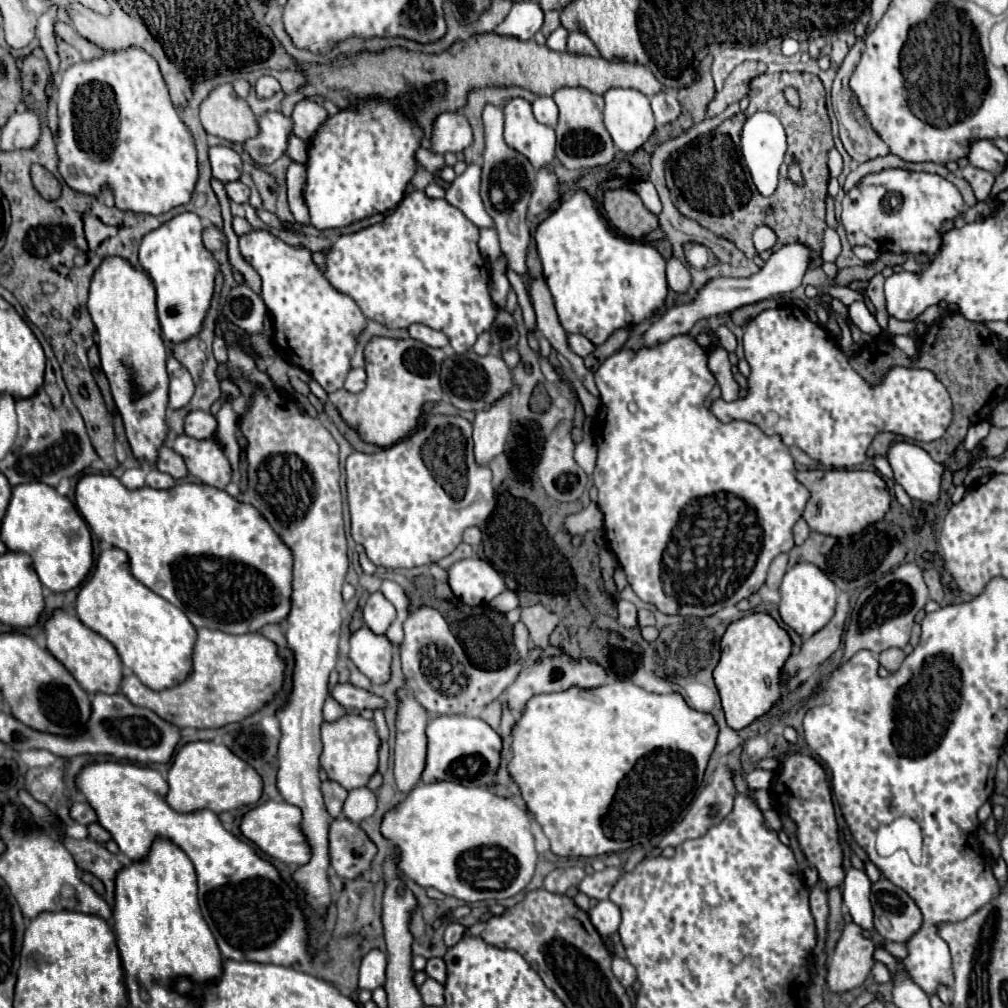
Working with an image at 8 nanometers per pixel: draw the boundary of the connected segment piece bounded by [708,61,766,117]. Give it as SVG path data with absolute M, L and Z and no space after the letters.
M744 61L742 65L738 65L726 79L724 89L716 93L714 101L708 105L708 117L714 117L716 113L722 113L728 105L740 101L748 89L750 89L750 81L758 75L762 75L766 71L764 63L758 61Z

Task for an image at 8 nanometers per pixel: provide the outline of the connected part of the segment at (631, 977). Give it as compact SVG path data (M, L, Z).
M614 957L612 961L612 971L616 975L616 979L628 989L632 987L632 983L636 981L636 969L632 967L632 963L628 959L620 959L620 957Z

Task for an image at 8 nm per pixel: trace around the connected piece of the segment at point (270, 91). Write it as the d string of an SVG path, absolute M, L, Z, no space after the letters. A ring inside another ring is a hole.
M264 75L264 77L260 77L258 79L258 83L256 83L256 93L258 93L258 97L272 97L276 91L280 89L280 83L274 79L274 77L270 77L270 75Z

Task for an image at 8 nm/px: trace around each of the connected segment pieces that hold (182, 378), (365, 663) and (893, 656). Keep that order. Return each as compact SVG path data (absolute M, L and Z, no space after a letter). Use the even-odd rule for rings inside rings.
M168 359L168 375L170 375L170 399L168 407L172 409L182 409L190 403L194 395L194 381L190 371L178 363L176 359Z
M352 633L350 659L372 681L372 685L382 685L390 679L392 643L386 635Z
M890 647L890 649L884 649L882 653L878 653L880 665L884 665L890 673L894 673L900 667L900 663L904 661L904 657L906 657L904 651L898 649L898 647Z

